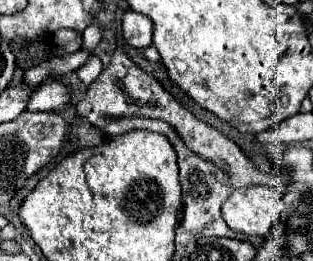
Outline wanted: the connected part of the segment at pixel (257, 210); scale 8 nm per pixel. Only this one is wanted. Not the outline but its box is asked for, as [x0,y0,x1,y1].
[222,186,284,236]

